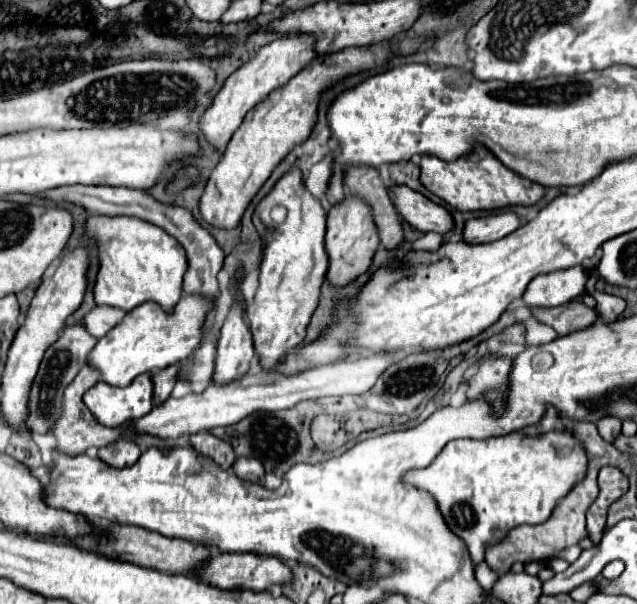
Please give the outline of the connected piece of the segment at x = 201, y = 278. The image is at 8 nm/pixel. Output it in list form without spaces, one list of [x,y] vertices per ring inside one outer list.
[[[61,186],[45,192],[37,192],[37,198],[51,200],[53,204],[73,204],[81,206],[87,212],[95,214],[111,214],[111,216],[135,216],[141,220],[147,220],[159,228],[163,228],[169,236],[177,238],[177,242],[187,252],[187,274],[183,278],[183,290],[185,294],[203,294],[207,298],[219,298],[219,286],[217,286],[217,272],[223,268],[223,250],[217,246],[215,238],[193,218],[193,214],[187,208],[181,206],[169,206],[151,196],[147,190],[135,190],[135,188],[113,188],[113,186]]]

